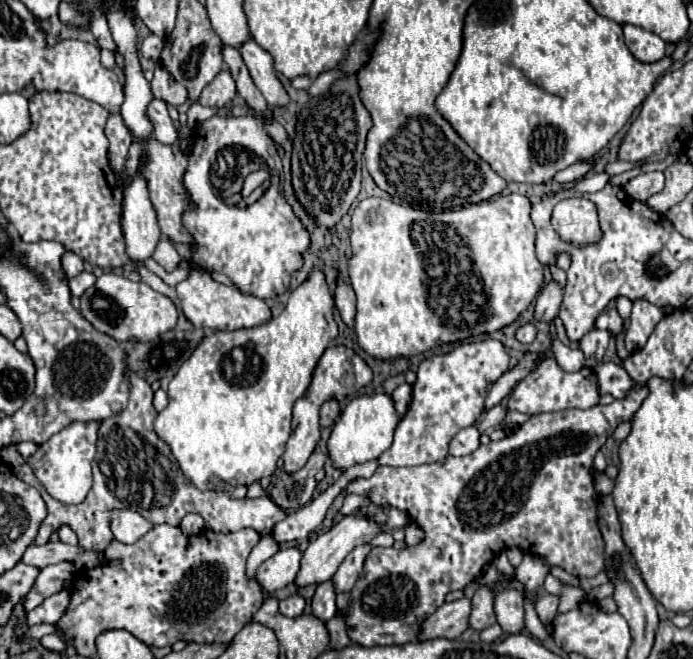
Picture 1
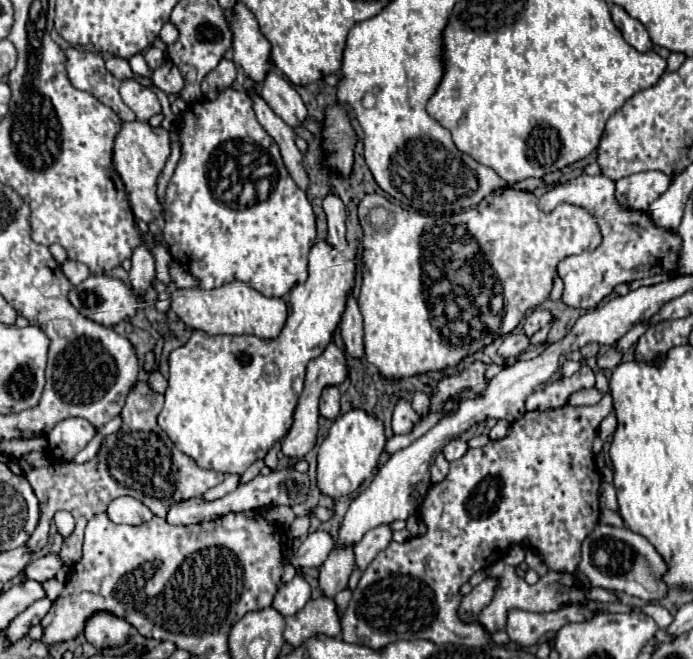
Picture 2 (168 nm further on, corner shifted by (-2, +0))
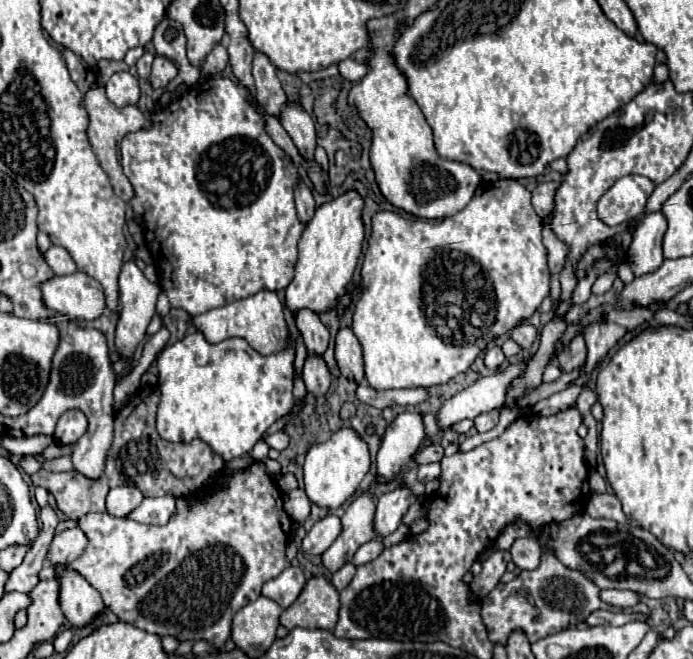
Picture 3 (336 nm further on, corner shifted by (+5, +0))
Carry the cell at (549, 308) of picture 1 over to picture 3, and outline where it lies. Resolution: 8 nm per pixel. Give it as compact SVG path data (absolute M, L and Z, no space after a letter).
M523 322L511 330L511 338L521 346L521 350L529 350L537 338L537 328L529 322Z

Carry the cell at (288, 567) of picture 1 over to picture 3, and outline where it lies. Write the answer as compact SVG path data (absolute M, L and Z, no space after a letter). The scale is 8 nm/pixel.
M325 516L321 518L305 536L303 540L303 550L309 552L309 554L323 554L335 540L337 536L341 534L343 526L341 526L341 520L339 516Z

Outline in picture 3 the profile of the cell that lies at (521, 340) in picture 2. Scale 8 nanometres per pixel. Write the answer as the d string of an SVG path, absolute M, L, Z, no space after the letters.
M491 346L489 350L487 350L487 354L485 354L485 366L487 368L499 368L503 362L505 362L507 358L503 356L503 350L499 348L499 346Z

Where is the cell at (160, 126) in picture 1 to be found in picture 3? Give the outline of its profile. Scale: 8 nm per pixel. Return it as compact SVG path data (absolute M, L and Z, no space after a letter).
M115 72L107 84L107 98L117 104L117 106L125 106L125 104L137 104L139 100L139 82L133 74L129 72Z

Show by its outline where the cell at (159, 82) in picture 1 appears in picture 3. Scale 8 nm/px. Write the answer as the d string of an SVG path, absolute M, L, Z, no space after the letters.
M155 56L153 66L151 66L151 86L153 88L167 88L167 84L177 76L177 66L173 60L165 56Z

